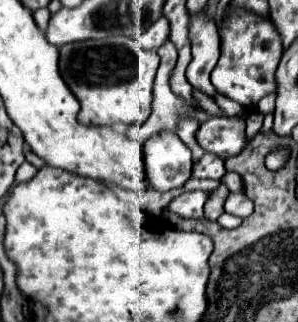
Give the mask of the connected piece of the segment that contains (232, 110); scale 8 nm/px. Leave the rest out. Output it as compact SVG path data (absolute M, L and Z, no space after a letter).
M219 93L215 95L214 100L217 103L217 105L225 112L227 116L240 117L241 119L246 121L248 114L244 110L244 117L243 117L243 107L237 102L227 97L224 97Z

